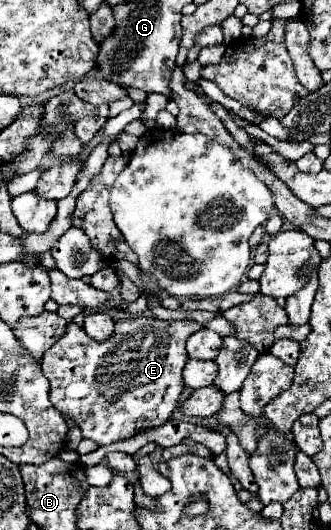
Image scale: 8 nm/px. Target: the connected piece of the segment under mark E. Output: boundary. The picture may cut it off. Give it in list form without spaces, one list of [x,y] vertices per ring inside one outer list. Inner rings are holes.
[[[151,317],[121,321],[107,341],[95,341],[79,325],[69,323],[65,337],[41,361],[43,373],[51,383],[49,397],[55,409],[75,419],[83,437],[99,445],[129,439],[169,421],[183,391],[181,371],[189,359],[185,341],[201,329],[195,321],[169,323]],[[121,321],[131,321],[131,325],[127,323],[125,329],[119,329]]]

